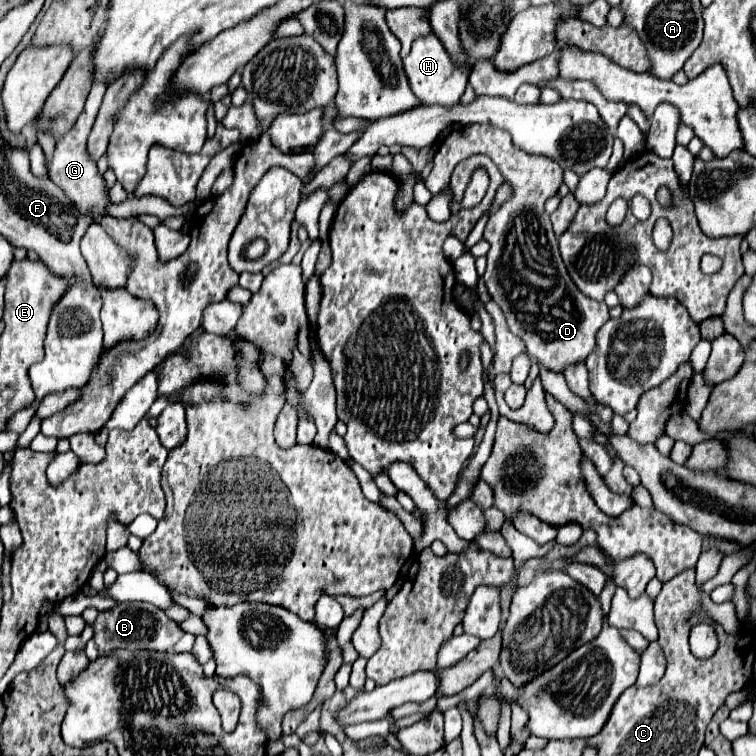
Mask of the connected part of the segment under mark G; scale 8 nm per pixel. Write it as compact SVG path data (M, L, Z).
M96 84L96 88L90 90L88 94L88 100L86 100L86 106L84 106L84 112L78 116L76 124L72 126L72 130L62 136L58 142L56 142L56 150L54 150L54 158L48 166L48 172L50 172L50 180L54 184L58 184L64 194L68 196L68 200L72 200L72 204L86 216L104 216L106 214L106 206L110 206L110 194L108 194L108 188L106 188L106 180L104 176L100 174L98 170L98 164L96 160L90 156L88 152L88 134L92 130L92 124L94 124L94 118L96 118L96 112L100 108L100 102L102 102L102 96L104 96L106 88L100 88L100 84Z

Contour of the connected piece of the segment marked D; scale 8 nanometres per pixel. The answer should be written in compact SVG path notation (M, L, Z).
M466 124L460 130L450 132L444 142L440 144L434 155L434 168L430 172L430 176L426 178L426 186L432 194L440 192L442 188L448 186L450 182L450 174L454 170L454 166L468 158L470 154L486 154L492 158L492 162L498 166L498 170L504 174L504 180L512 184L514 188L514 196L500 206L498 212L494 212L490 216L490 222L484 228L484 238L490 242L490 252L486 254L488 258L488 266L484 272L484 282L488 286L488 292L492 296L492 300L504 310L508 328L520 336L526 342L528 354L538 358L540 368L564 374L564 370L572 364L580 364L584 362L596 348L596 334L598 330L610 320L608 314L608 306L606 302L596 302L588 296L584 296L576 284L572 282L570 274L566 272L566 266L560 258L560 250L558 250L558 238L554 236L552 224L548 214L544 212L544 204L548 198L552 198L558 188L564 182L564 172L562 168L554 162L548 160L546 156L536 156L536 154L528 154L520 148L516 148L512 144L512 138L508 136L508 132L492 126L492 124Z

